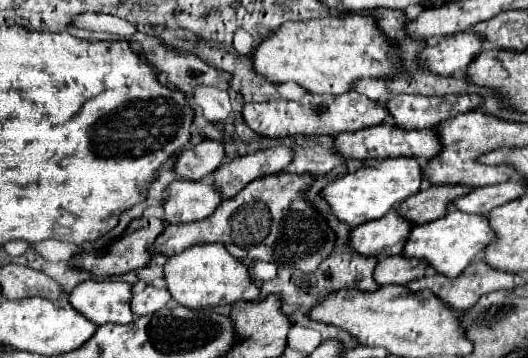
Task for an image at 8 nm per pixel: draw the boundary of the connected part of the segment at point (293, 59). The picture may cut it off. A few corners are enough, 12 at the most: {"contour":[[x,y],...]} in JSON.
{"contour":[[369,16],[285,22],[253,52],[269,82],[343,94],[395,76]]}

